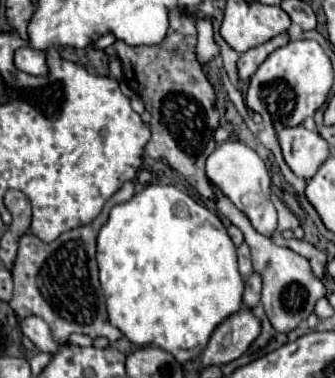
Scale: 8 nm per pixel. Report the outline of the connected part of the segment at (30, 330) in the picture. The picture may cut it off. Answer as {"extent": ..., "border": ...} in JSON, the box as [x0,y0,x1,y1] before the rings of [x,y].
{"extent":[21,316,59,354],"border":[[[27,316],[21,320],[21,330],[23,334],[43,352],[51,352],[55,354],[59,350],[59,344],[55,344],[51,330],[47,326],[47,322],[39,316]]]}

